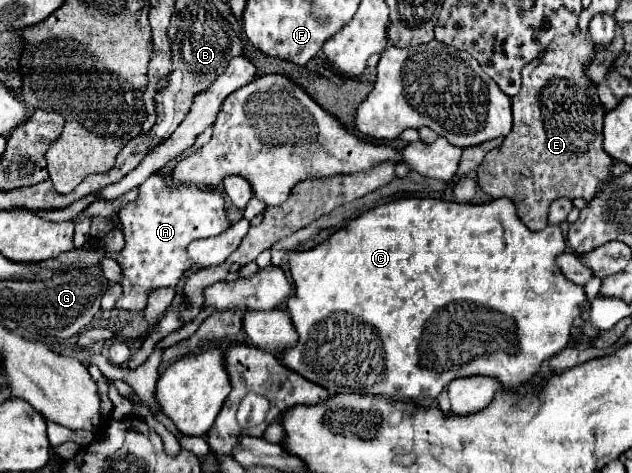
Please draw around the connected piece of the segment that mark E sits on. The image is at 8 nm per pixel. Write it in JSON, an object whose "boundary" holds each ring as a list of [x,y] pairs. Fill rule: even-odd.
{"boundary":[[[584,30],[574,32],[570,36],[558,36],[550,42],[550,48],[536,60],[532,60],[522,70],[522,90],[512,98],[512,116],[514,126],[512,132],[504,138],[504,142],[490,150],[482,164],[478,166],[478,186],[490,194],[492,198],[510,198],[516,208],[520,220],[530,230],[542,230],[548,226],[548,210],[550,204],[558,198],[584,198],[592,200],[600,186],[604,186],[612,174],[614,160],[602,148],[602,124],[604,124],[604,106],[596,94],[596,84],[586,76],[588,66],[594,58],[594,46],[586,38]],[[570,44],[584,44],[586,50],[576,50]]]}

